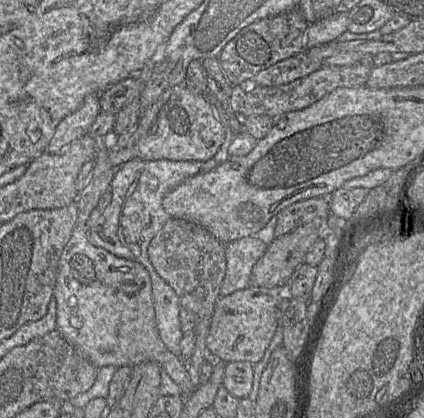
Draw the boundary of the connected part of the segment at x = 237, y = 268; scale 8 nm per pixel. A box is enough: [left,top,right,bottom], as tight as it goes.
[220,236,267,297]

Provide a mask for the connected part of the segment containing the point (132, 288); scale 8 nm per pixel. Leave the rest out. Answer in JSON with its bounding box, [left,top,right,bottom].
[52,225,195,399]

